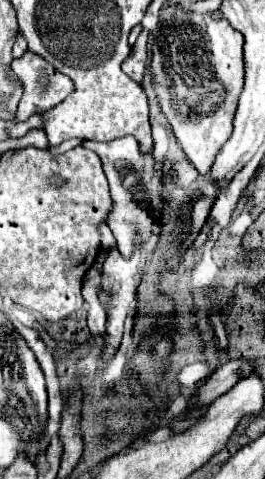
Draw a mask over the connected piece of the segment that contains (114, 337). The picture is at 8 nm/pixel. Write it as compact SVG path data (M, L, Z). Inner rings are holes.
M135 244L135 252L129 260L121 256L117 248L109 250L109 256L103 264L101 290L111 296L107 302L107 328L105 328L105 344L103 344L103 360L113 358L119 350L123 338L123 322L127 318L129 306L135 302L135 274L139 268L139 244Z

